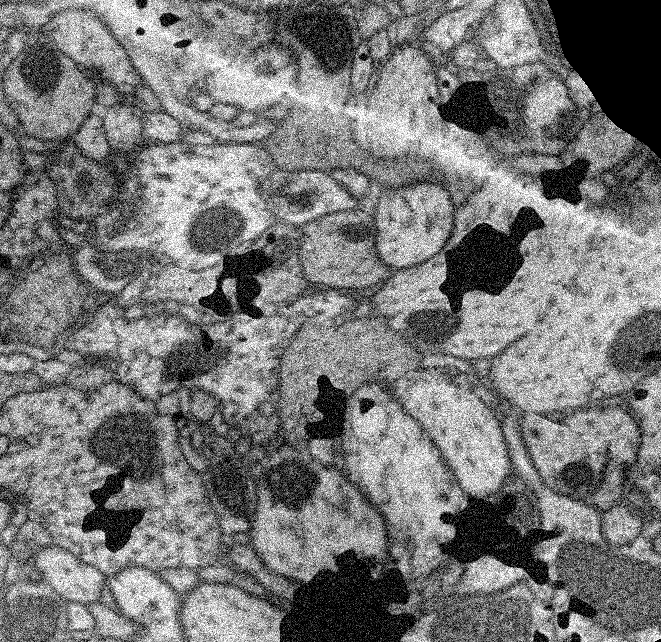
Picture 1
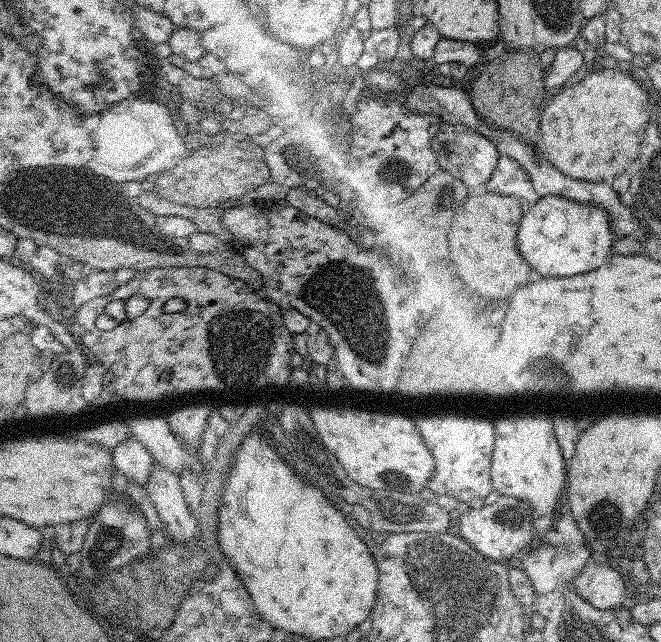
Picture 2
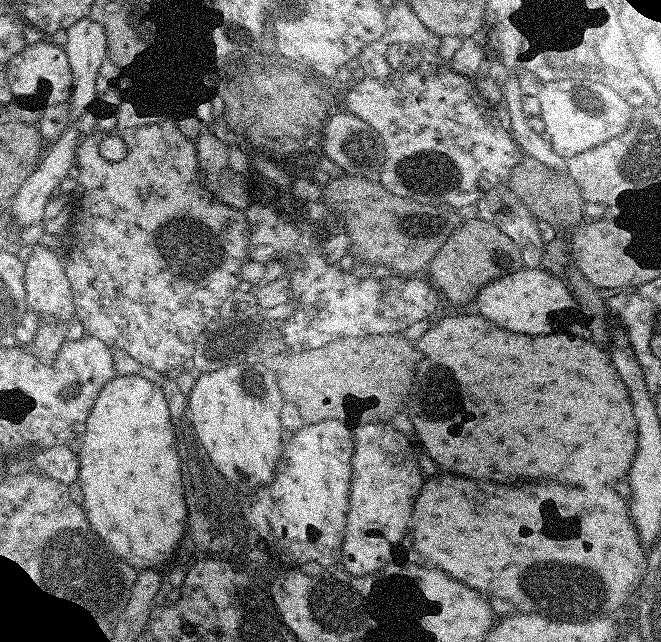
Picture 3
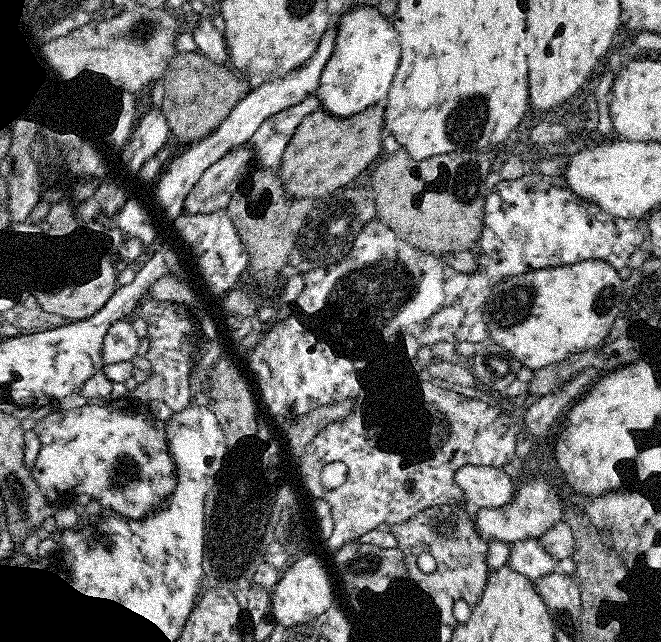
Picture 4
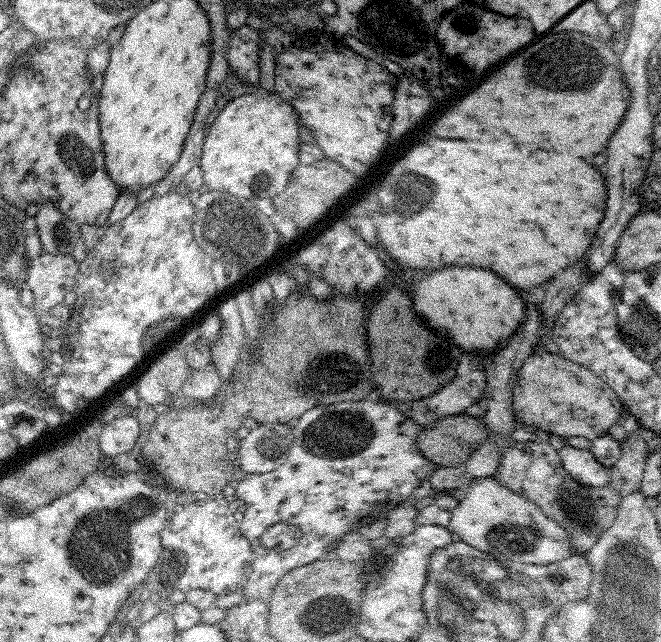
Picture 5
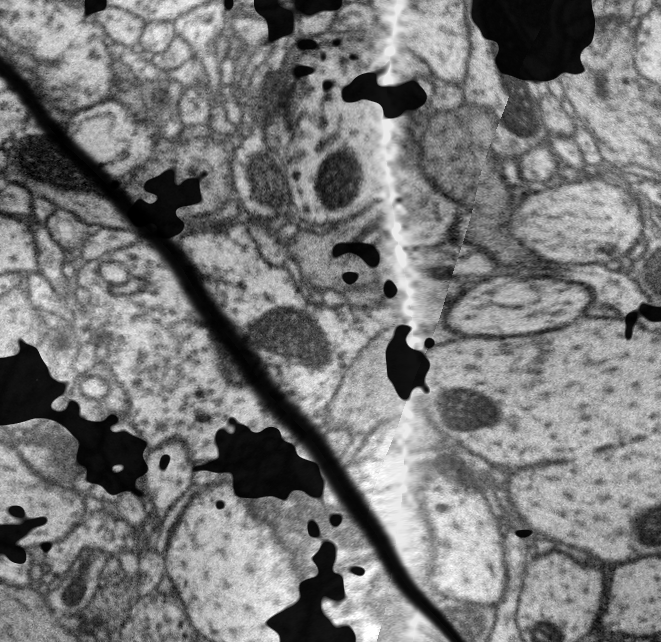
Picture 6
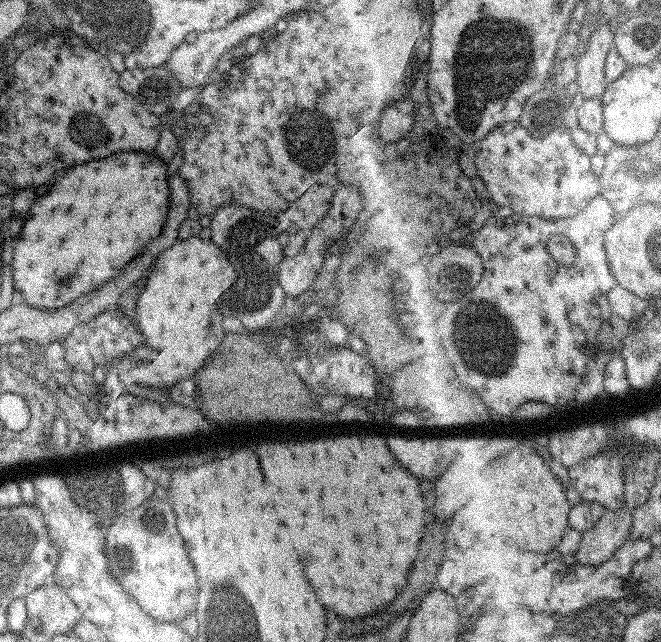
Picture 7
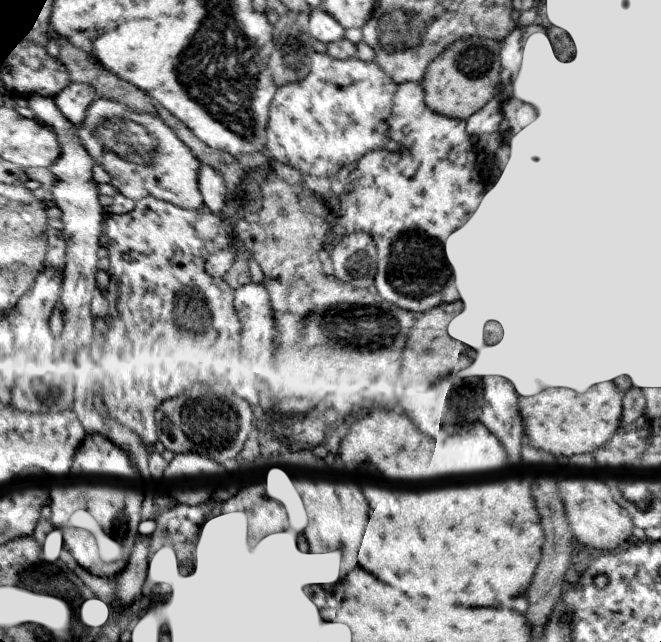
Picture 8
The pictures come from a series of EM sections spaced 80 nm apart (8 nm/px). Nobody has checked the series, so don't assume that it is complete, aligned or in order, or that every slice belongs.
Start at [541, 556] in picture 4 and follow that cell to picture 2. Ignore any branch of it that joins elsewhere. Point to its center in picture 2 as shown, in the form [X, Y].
[129, 458]

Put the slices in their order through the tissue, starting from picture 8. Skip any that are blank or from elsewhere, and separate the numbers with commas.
8, 7, 5, 3, 1, 6, 2, 4

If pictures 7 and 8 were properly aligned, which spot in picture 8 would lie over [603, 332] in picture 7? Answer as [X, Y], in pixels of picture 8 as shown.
[486, 155]

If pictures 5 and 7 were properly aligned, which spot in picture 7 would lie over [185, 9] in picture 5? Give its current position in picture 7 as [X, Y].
[32, 299]

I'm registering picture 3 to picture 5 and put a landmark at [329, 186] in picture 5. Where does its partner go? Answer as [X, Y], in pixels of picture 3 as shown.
[308, 397]

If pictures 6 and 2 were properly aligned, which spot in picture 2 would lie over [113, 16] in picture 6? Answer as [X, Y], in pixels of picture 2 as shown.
[133, 10]

